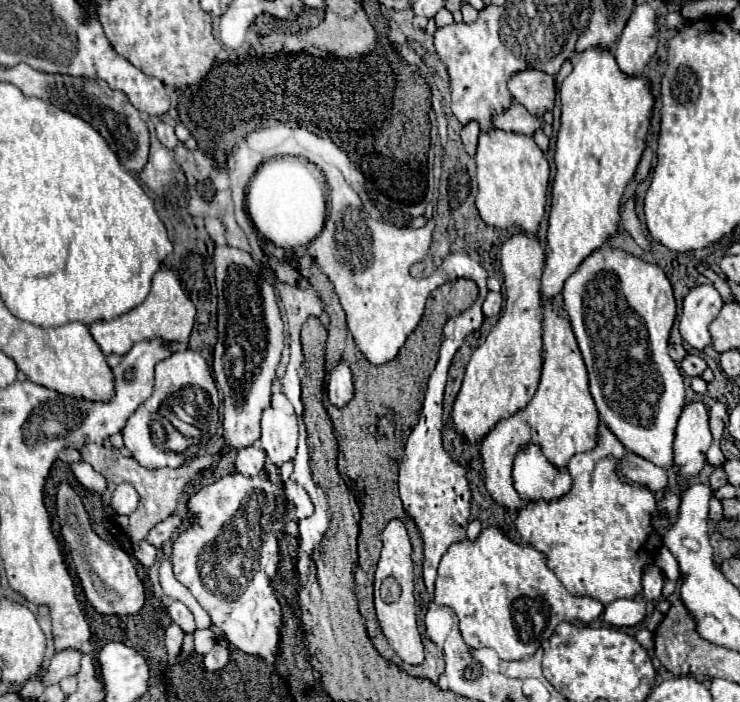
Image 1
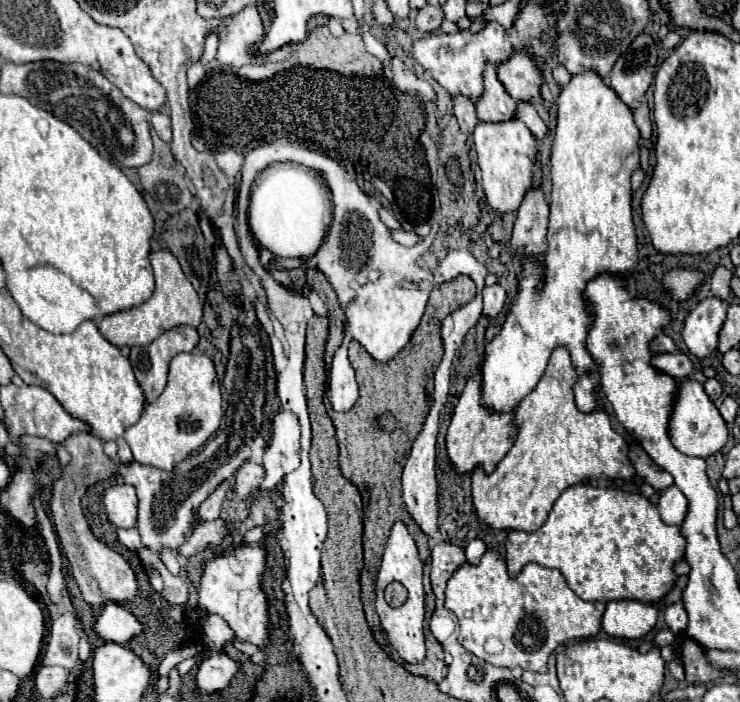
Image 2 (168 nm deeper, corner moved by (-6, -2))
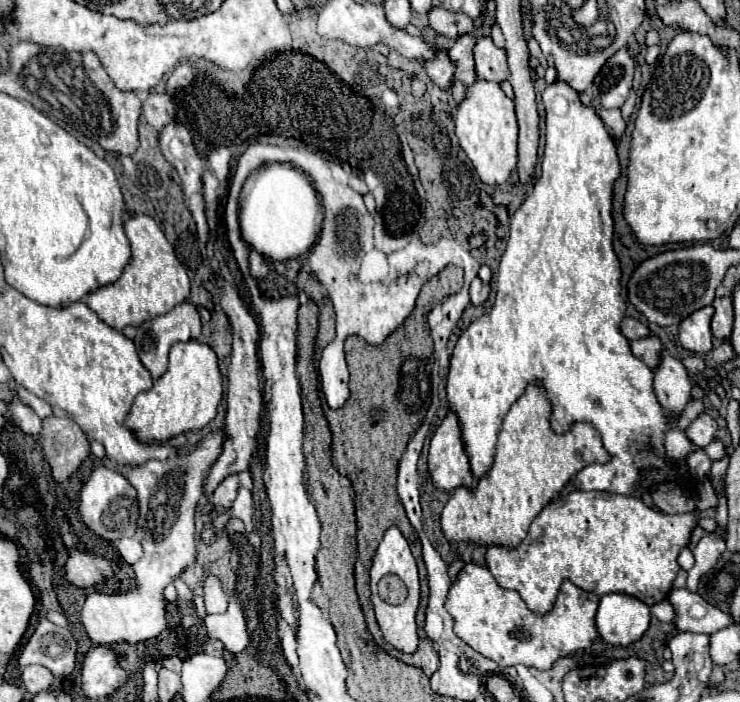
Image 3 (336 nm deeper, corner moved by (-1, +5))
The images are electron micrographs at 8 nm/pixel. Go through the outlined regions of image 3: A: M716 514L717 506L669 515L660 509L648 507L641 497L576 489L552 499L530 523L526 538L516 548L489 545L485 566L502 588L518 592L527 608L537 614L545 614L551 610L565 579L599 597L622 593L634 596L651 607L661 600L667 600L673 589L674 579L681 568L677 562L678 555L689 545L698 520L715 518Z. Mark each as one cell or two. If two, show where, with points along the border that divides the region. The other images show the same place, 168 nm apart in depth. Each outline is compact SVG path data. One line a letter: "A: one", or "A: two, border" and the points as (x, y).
A: one

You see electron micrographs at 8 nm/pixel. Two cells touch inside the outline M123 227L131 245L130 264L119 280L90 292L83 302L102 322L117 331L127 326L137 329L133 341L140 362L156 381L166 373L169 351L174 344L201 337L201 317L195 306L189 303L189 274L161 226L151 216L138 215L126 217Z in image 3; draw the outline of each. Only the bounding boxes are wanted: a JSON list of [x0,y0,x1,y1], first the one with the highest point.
[[83,215,191,331],[134,303,201,381]]

